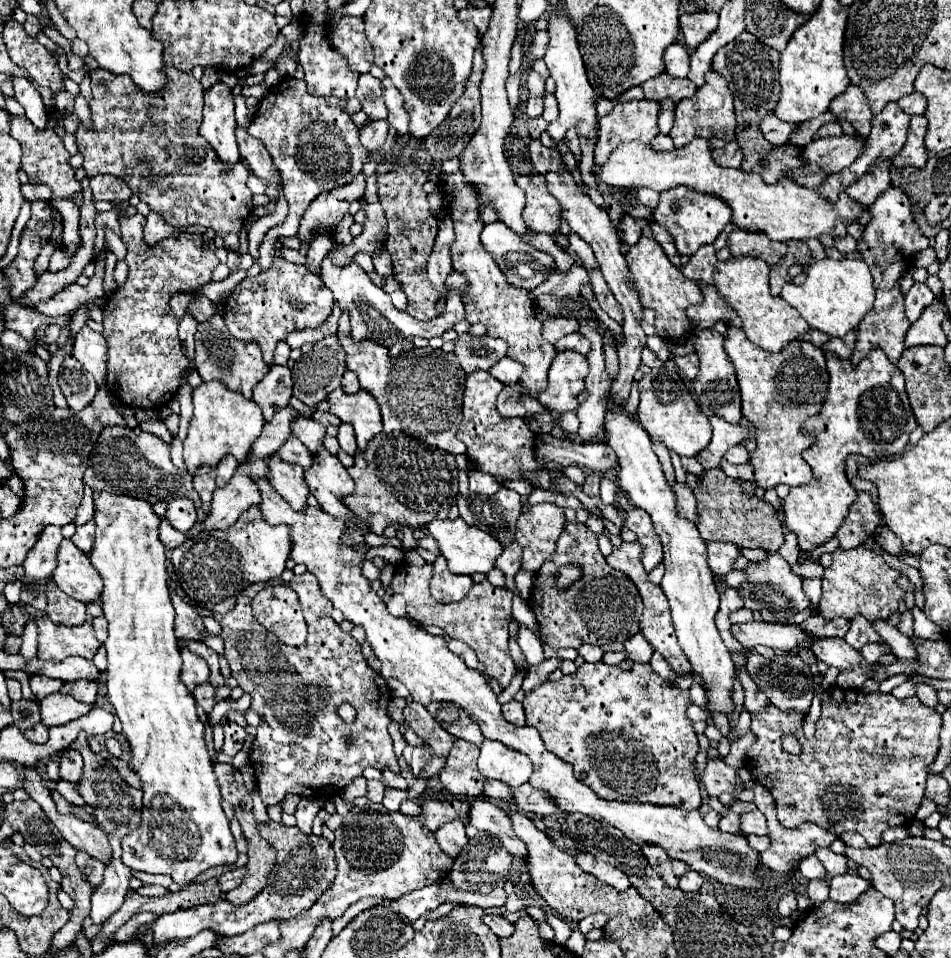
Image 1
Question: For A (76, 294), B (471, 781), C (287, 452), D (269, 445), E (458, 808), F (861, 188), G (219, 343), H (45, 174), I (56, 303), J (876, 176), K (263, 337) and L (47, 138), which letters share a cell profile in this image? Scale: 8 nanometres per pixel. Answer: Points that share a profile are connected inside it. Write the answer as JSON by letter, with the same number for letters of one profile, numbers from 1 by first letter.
{"A":1,"B":2,"C":3,"D":4,"E":5,"F":6,"G":7,"H":8,"I":1,"J":6,"K":9,"L":8}

